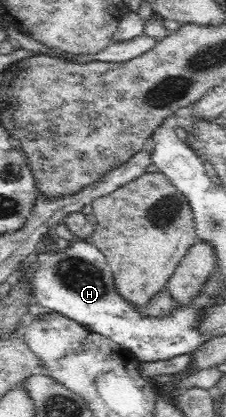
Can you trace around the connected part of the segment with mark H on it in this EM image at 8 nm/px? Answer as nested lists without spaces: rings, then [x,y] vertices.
[[[76,237],[74,242],[60,253],[43,252],[17,266],[19,280],[30,283],[31,293],[41,305],[41,311],[63,314],[98,334],[110,337],[141,362],[170,360],[174,356],[191,354],[205,343],[206,338],[197,330],[202,312],[196,306],[180,308],[174,316],[168,314],[158,319],[143,315],[133,303],[126,302],[118,294],[112,269],[102,251],[89,239]]]

